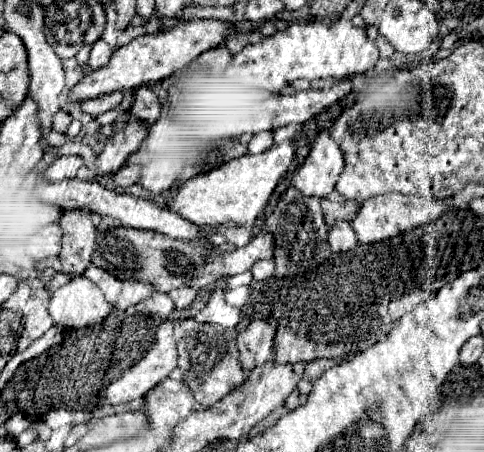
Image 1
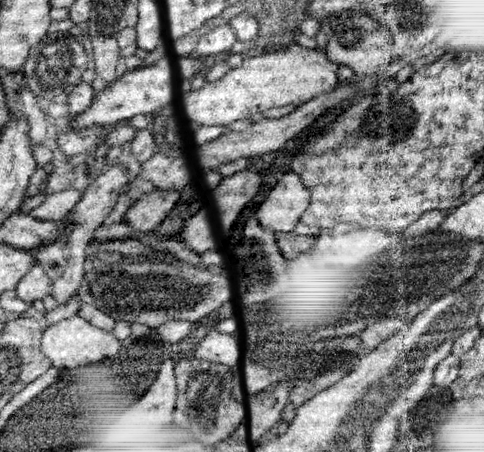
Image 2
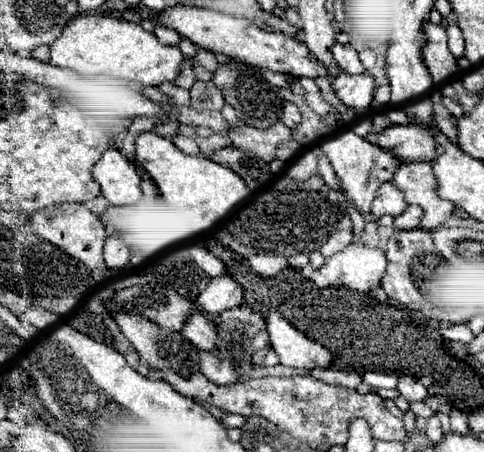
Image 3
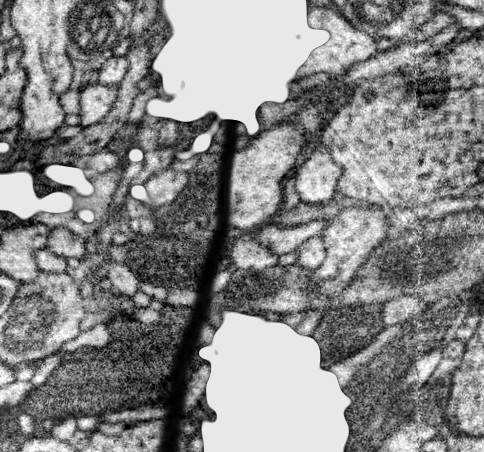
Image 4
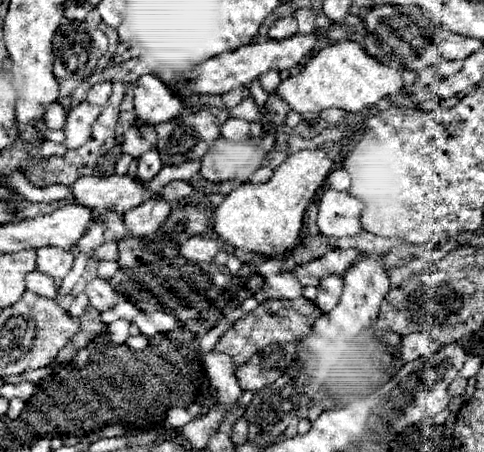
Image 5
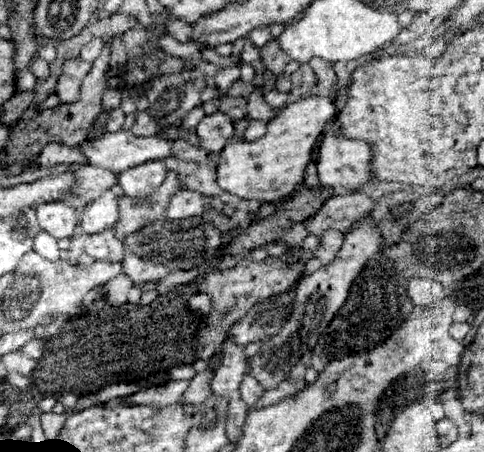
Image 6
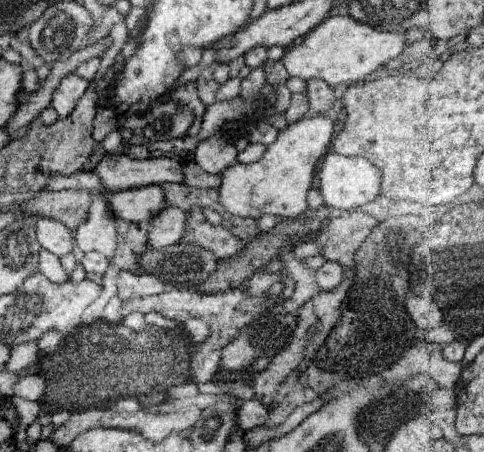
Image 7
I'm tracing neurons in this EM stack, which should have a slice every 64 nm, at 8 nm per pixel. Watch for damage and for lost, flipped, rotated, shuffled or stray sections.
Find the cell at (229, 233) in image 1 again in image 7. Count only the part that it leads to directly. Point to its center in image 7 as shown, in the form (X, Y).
(166, 230)

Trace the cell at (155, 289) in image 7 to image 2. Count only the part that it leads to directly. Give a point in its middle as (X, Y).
(173, 331)

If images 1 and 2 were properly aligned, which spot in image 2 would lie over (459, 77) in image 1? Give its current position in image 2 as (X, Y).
(417, 99)

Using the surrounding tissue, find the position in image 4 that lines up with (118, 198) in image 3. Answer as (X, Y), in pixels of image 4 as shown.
(315, 193)

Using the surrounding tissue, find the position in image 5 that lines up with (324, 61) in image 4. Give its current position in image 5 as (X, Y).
(347, 94)

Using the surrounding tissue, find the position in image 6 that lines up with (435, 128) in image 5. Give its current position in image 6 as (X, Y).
(429, 73)

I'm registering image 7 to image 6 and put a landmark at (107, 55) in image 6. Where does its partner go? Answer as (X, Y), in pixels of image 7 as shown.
(106, 74)

